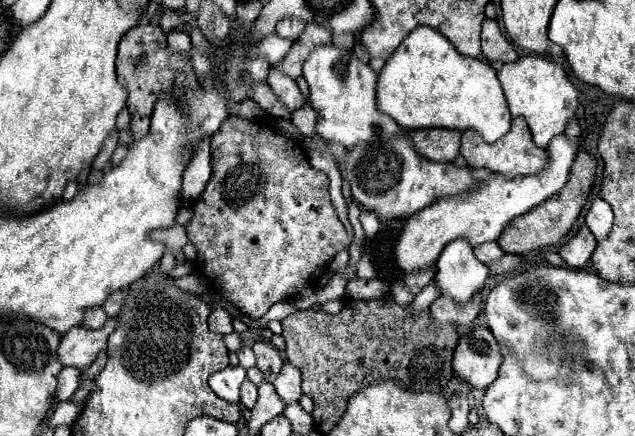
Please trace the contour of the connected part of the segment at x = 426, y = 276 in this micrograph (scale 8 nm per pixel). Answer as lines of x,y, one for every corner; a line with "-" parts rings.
425,268
425,272
405,274
405,276
403,276
403,282
405,282
413,292
419,292
419,290
425,288
433,278
435,278
435,268

